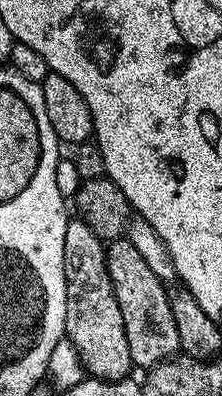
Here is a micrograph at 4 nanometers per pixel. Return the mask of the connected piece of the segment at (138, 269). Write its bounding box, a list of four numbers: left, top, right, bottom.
[105,236,181,368]

